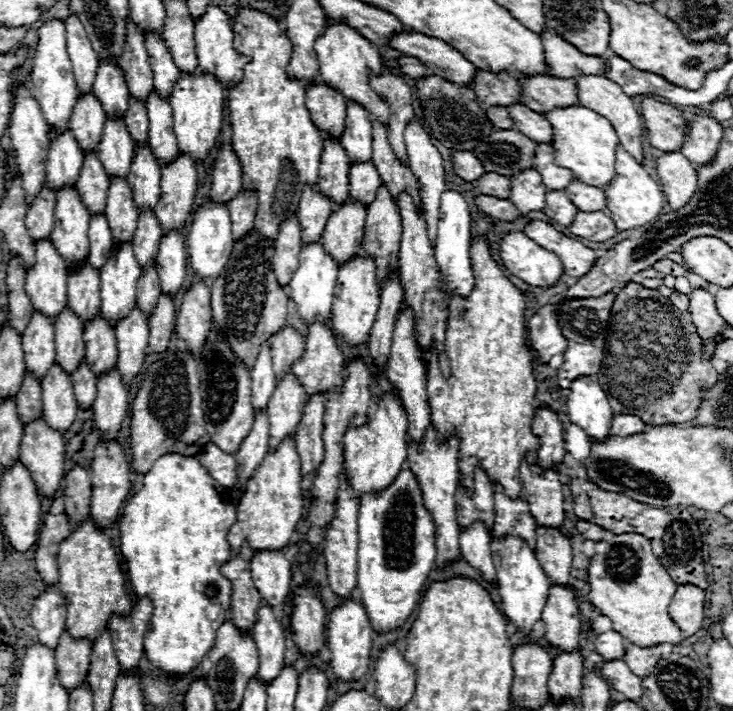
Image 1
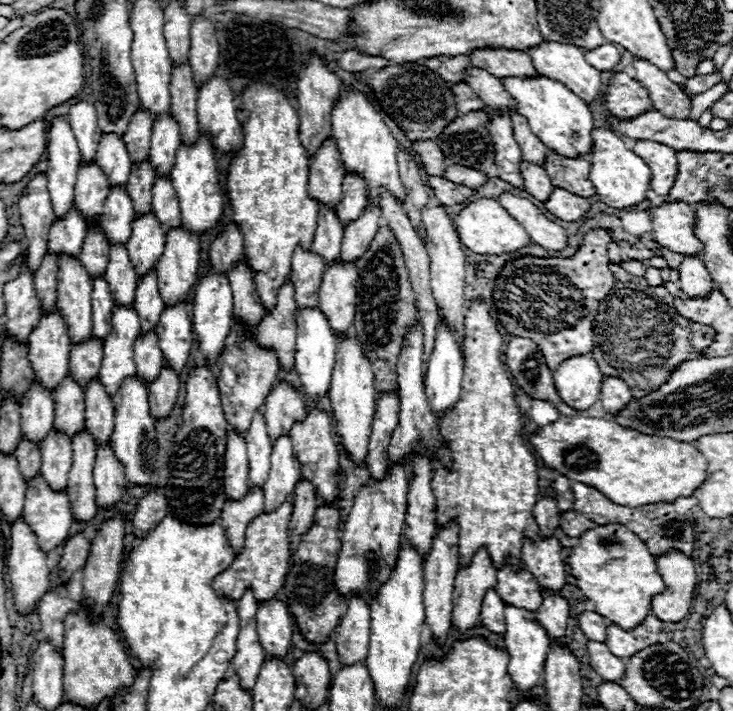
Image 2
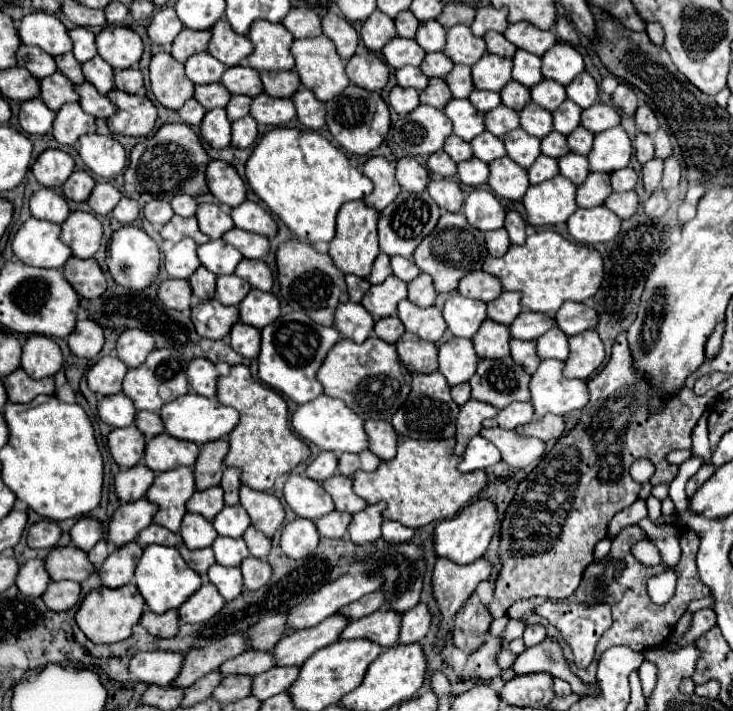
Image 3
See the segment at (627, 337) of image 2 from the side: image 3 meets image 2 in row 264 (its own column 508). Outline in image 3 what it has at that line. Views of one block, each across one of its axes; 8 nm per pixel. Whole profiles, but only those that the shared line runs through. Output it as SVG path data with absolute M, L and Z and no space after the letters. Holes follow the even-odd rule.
M532 598L532 600L516 602L516 604L506 612L506 616L508 616L508 618L516 618L516 620L526 620L528 626L532 626L532 624L538 622L538 618L532 616L532 608L538 606L538 604L542 604L540 598Z

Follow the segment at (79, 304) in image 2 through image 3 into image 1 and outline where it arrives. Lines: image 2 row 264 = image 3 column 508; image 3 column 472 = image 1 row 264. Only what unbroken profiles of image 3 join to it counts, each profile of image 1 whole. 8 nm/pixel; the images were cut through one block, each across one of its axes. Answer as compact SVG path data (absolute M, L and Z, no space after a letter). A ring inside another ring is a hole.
M64 188L56 198L52 242L68 268L76 268L88 258L90 212L74 188Z

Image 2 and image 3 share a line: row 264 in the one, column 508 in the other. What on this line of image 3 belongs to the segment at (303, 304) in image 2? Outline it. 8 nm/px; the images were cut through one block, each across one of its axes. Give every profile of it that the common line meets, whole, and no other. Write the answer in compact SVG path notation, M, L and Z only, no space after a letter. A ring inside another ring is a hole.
M502 292L500 298L488 302L488 318L492 318L494 322L500 322L504 326L510 326L512 320L522 310L520 298L522 298L520 292Z

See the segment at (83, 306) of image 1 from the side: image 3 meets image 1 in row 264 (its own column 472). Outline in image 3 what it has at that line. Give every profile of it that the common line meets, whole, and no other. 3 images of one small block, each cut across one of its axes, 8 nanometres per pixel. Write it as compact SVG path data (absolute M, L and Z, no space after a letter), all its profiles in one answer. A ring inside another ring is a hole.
M454 66L454 70L444 80L450 86L454 98L468 98L470 92L474 90L470 66Z

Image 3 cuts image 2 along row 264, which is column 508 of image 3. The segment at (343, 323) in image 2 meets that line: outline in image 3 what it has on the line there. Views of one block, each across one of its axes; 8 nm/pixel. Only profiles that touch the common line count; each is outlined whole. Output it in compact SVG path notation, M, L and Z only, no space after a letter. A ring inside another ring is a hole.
M486 320L472 338L480 358L504 358L510 354L510 330L504 324Z

